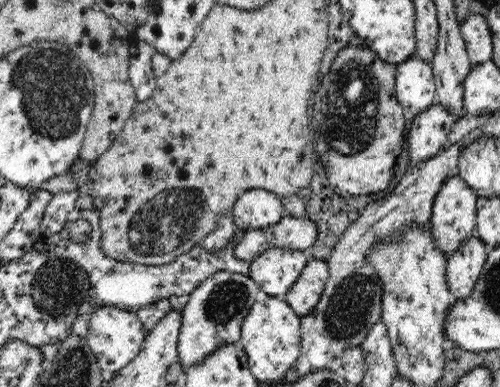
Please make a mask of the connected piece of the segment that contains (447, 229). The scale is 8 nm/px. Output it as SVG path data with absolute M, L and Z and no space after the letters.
M460 177L447 179L445 185L443 185L439 194L437 194L432 208L432 217L429 221L429 230L431 230L434 243L438 248L437 250L445 256L445 260L450 255L453 255L455 250L461 249L461 245L467 243L471 239L470 237L477 236L475 229L477 201L477 194Z

